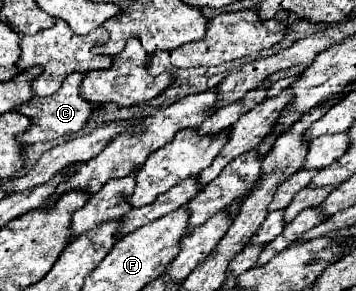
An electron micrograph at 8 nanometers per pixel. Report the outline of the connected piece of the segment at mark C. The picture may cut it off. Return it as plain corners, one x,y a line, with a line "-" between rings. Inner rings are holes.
73,72
65,78
65,84
53,96
45,96
45,98
33,96
33,100
29,100
29,104
21,104
21,108
17,108
17,112
25,114
33,120
33,128
29,128
29,132
25,132
25,136
21,136
21,144
29,146
35,142
47,142
47,140
55,140
61,136
77,134
87,124
87,120
93,114
93,104
89,100
81,98
81,94
79,94
83,78
85,78
85,74

